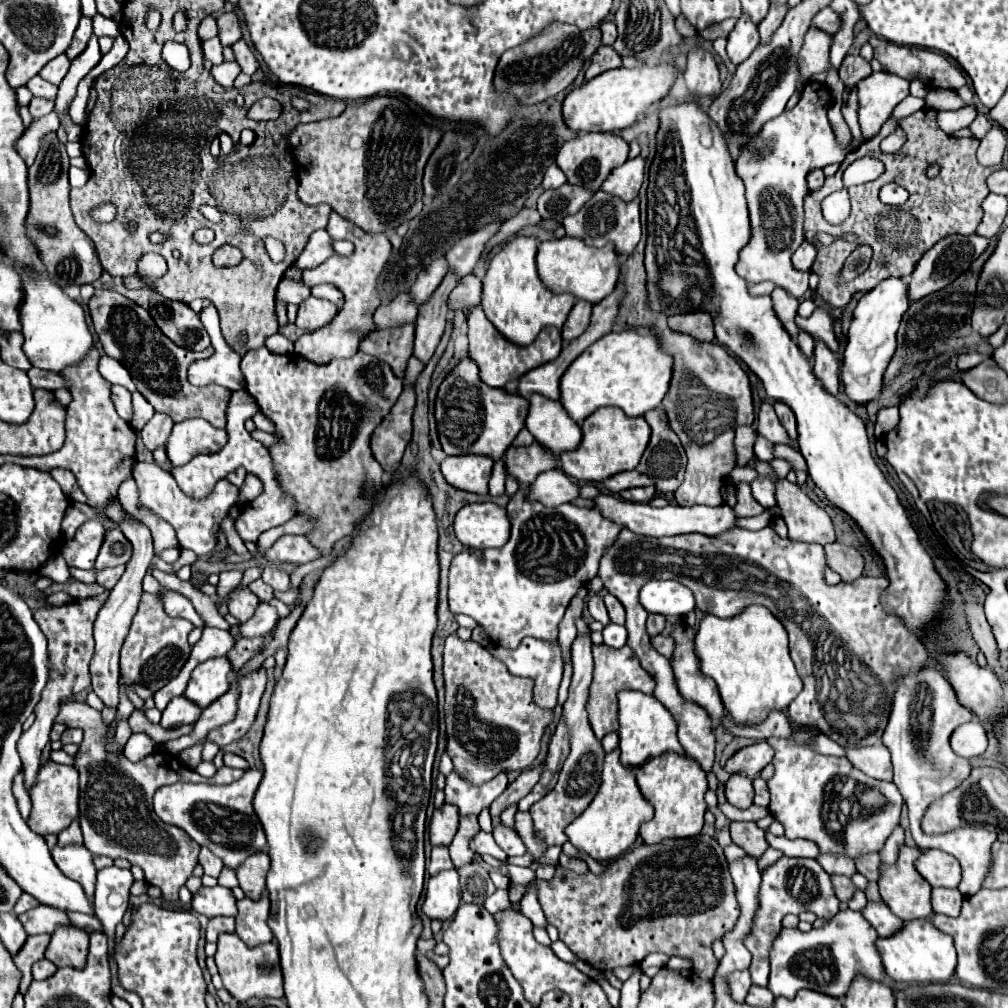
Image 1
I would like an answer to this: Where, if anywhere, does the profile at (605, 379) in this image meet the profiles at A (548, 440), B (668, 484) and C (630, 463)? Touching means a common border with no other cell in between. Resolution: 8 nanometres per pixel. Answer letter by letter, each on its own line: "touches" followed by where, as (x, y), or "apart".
A: touches (567, 414)
B: touches (651, 410)
C: touches (611, 406)

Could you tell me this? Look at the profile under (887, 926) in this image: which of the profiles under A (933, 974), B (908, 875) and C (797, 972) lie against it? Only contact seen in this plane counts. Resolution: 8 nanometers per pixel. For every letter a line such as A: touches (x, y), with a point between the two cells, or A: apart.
A: touches (893, 932)
B: touches (892, 911)
C: touches (869, 923)

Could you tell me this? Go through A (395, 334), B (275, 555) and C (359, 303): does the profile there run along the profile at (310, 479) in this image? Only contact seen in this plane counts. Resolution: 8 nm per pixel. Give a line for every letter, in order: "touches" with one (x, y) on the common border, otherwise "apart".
A: touches (383, 361)
B: touches (312, 544)
C: touches (323, 363)

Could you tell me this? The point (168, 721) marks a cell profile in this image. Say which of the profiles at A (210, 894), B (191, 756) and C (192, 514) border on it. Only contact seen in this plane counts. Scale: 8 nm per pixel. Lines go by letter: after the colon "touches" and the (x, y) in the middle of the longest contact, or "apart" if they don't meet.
A: apart
B: apart
C: apart

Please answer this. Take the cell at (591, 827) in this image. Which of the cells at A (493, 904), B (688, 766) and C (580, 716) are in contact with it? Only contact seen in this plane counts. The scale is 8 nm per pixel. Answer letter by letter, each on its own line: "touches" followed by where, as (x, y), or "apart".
A: apart
B: touches (646, 800)
C: touches (591, 800)

